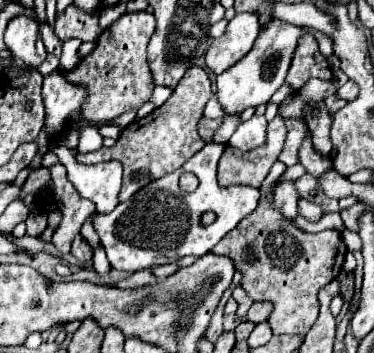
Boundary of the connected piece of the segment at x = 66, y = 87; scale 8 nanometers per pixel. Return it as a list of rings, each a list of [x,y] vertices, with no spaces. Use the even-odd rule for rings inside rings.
[[[59,70],[51,72],[49,76],[45,76],[45,80],[43,80],[43,102],[45,102],[45,110],[47,110],[45,132],[49,134],[49,138],[51,138],[51,134],[59,134],[59,132],[67,130],[67,126],[69,126],[69,114],[73,110],[81,110],[83,98],[87,98],[87,90],[83,86],[75,86],[71,82],[67,82],[65,76]]]

